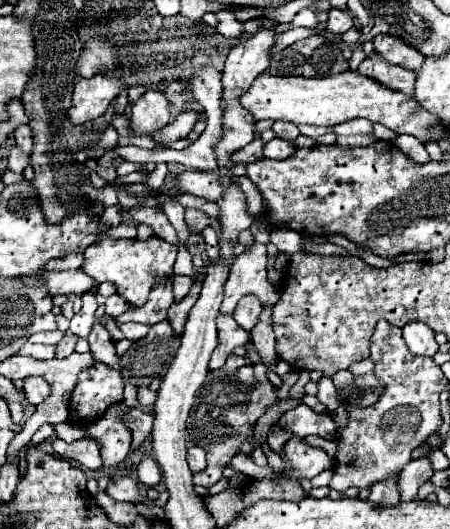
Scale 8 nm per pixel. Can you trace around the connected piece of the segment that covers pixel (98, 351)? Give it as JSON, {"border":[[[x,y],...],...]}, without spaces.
{"border":[[[100,305],[96,310],[96,326],[92,334],[88,336],[90,342],[90,354],[96,358],[96,362],[104,362],[114,370],[120,370],[120,356],[116,354],[114,342],[110,334],[102,334],[104,328],[100,326],[100,319],[105,315],[104,305]]]}

